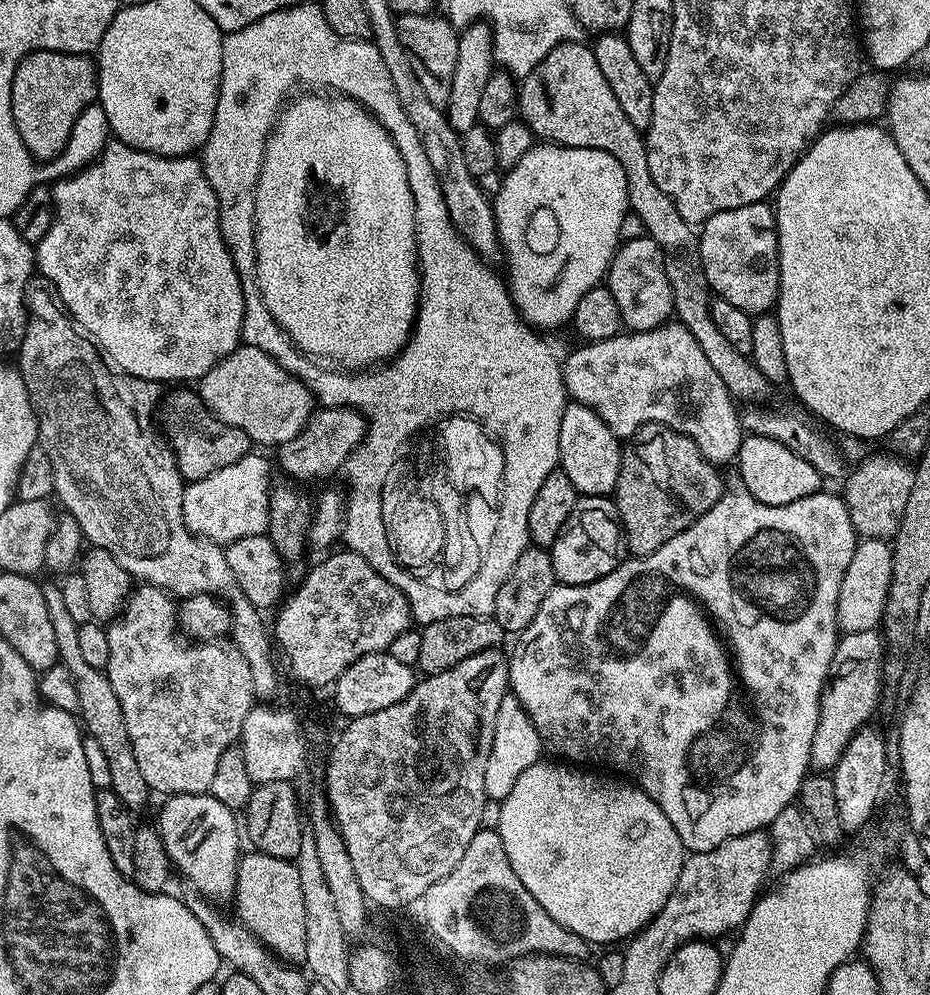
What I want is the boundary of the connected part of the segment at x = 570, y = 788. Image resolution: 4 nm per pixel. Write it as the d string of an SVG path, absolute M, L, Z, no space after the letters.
M541 758L534 766L530 766L530 770L525 770L518 778L518 782L514 782L514 790L510 790L510 794L499 805L498 831L502 838L502 846L506 846L506 858L510 858L510 866L514 866L514 874L522 878L522 886L526 886L526 890L530 890L530 894L538 898L538 906L542 906L542 910L546 910L546 914L550 914L554 922L566 926L566 930L578 934L582 939L587 940L589 945L619 945L616 944L619 940L624 942L635 937L637 932L643 930L660 913L662 906L666 906L666 898L670 898L674 886L678 886L678 874L682 874L682 866L686 859L684 843L682 838L678 838L678 830L670 826L670 818L662 814L658 802L651 800L641 788L637 788L627 779L617 778L612 774L601 774L596 770L585 770L568 762L552 763L556 764L547 764L547 759Z

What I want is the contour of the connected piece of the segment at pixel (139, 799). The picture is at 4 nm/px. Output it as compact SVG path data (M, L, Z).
M57 623L56 637L59 640L60 660L66 665L71 672L71 678L74 681L74 693L80 699L80 708L84 711L82 715L82 724L86 729L87 735L97 740L102 751L106 754L112 773L112 791L118 794L118 798L124 804L124 807L133 814L139 814L148 804L148 796L150 797L150 789L146 778L142 778L142 770L138 766L138 758L134 758L134 746L130 742L130 734L126 730L126 718L122 718L122 706L118 706L118 694L114 694L114 686L110 686L107 675L101 669L90 666L90 662L86 662L86 658L82 656L82 650L79 648L78 638L76 637L77 629L71 623Z

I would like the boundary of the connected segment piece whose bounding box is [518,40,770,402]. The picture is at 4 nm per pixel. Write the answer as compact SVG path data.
M566 40L554 46L554 50L540 60L536 69L519 81L518 116L528 125L533 137L541 141L565 148L593 148L618 158L618 166L622 166L628 183L629 209L639 216L645 233L658 242L662 250L666 278L670 278L675 319L686 326L690 334L694 334L698 346L702 346L702 354L706 354L718 378L726 382L726 390L732 397L742 402L767 401L764 399L768 396L770 385L762 370L758 370L749 357L738 354L738 350L730 346L730 341L719 332L712 317L714 293L706 282L706 270L702 267L700 233L693 225L686 223L672 199L662 194L662 190L658 190L658 182L650 178L645 133L636 128L634 122L626 118L622 106L618 106L618 98L614 98L614 90L610 90L610 82L606 82L591 47L575 40Z

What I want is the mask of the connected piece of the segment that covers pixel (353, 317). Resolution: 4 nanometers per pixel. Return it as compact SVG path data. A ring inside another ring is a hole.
M308 94L297 95L281 111L268 135L266 150L262 158L262 170L258 174L256 183L256 197L254 198L254 218L256 219L256 281L260 287L262 300L266 308L286 330L289 338L296 343L296 347L306 355L320 362L331 362L344 370L367 370L381 362L387 362L397 356L408 343L412 335L412 325L416 322L416 313L420 310L420 253L416 246L416 206L414 194L410 190L410 182L406 178L406 162L402 162L402 154L398 146L390 138L376 117L368 109L363 108L357 100L350 100L343 94ZM316 184L329 184L336 197L337 204L344 207L344 216L340 216L340 228L328 236L328 240L320 240L316 232L312 232L312 224L308 224L308 198L316 191Z

